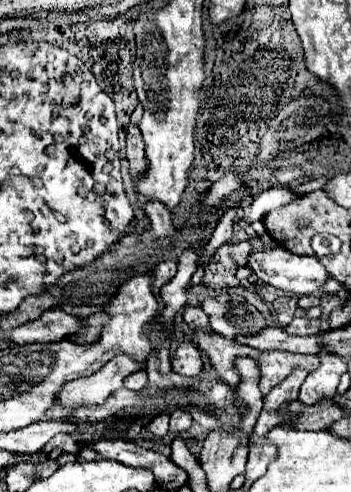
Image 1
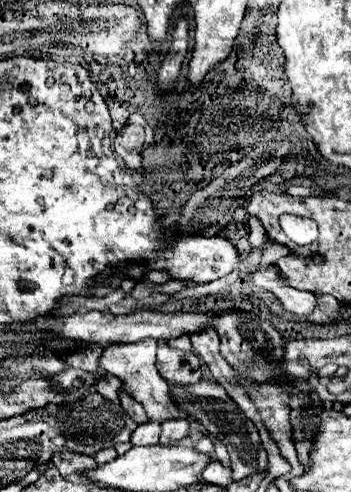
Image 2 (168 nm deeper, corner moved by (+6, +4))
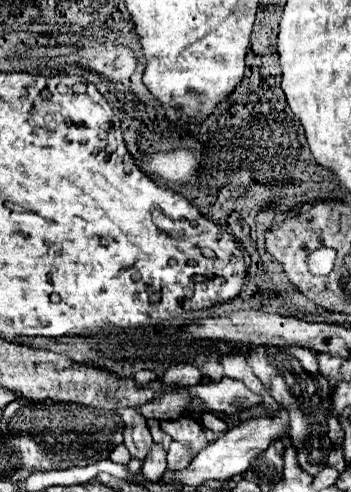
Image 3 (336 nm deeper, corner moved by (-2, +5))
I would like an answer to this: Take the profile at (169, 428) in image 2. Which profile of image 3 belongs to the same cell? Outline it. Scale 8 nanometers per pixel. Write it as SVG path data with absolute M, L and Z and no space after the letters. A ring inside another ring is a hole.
M172 442L170 450L168 450L168 470L178 472L178 470L188 468L188 464L190 464L188 448L182 446L180 442Z

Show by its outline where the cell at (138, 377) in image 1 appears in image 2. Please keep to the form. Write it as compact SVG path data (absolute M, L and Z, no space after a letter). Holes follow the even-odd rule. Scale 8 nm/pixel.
M124 385L120 387L118 395L120 395L120 403L122 403L122 407L124 407L124 411L126 411L128 415L132 415L132 417L134 417L138 423L144 423L144 421L148 421L144 407L142 407L142 405L140 405L140 403L138 403L134 397L128 397L128 393L126 393Z

